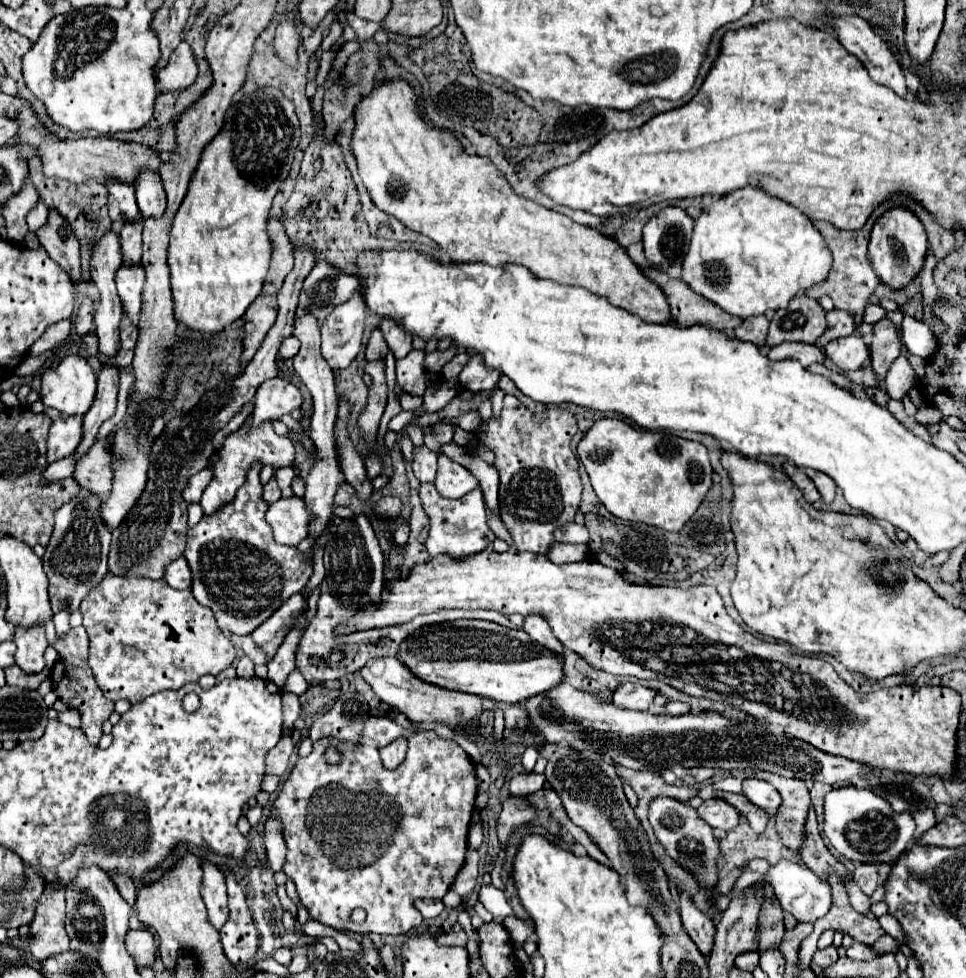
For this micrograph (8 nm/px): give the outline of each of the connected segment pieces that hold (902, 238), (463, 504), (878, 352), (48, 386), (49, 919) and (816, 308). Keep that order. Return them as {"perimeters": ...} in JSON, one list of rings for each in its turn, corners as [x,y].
{"perimeters":[[[[893,208],[887,214],[883,214],[873,226],[869,242],[869,260],[883,284],[887,284],[893,290],[901,290],[921,272],[927,248],[927,232],[919,218],[905,208]]],[[[421,484],[419,498],[421,498],[425,514],[429,516],[429,524],[431,524],[429,538],[425,544],[431,558],[435,558],[439,554],[451,554],[453,558],[463,558],[463,556],[477,554],[477,552],[491,548],[495,536],[491,534],[491,530],[487,526],[485,500],[483,500],[481,488],[471,490],[469,494],[465,494],[459,500],[449,500],[449,498],[439,496],[439,492],[435,490],[433,484]]],[[[883,318],[873,328],[871,340],[871,368],[879,378],[879,388],[885,390],[885,376],[891,364],[901,356],[901,344],[897,342],[897,328],[891,320]]],[[[77,354],[65,356],[57,368],[45,368],[45,372],[41,376],[41,400],[43,400],[43,404],[47,408],[59,410],[63,418],[85,416],[95,400],[95,390],[97,390],[95,372],[91,370],[89,362]]],[[[49,882],[37,900],[35,918],[29,924],[29,950],[35,960],[43,962],[49,956],[69,950],[65,932],[65,884]]],[[[789,302],[787,308],[777,310],[777,314],[771,320],[769,328],[769,348],[783,344],[783,342],[807,342],[807,344],[817,344],[819,338],[827,330],[827,320],[825,320],[825,310],[821,308],[819,302]]]]}

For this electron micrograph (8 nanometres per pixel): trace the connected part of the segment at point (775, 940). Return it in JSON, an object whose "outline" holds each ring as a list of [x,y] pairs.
{"outline":[[[765,900],[759,912],[759,942],[761,948],[769,948],[773,944],[779,944],[783,934],[785,934],[785,926],[783,926],[783,910],[779,908],[777,900]]]}

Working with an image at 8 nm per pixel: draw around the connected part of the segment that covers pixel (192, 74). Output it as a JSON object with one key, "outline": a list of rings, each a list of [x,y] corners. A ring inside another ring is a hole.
{"outline":[[[181,40],[177,50],[171,54],[169,64],[157,72],[157,88],[159,92],[165,90],[179,90],[191,86],[197,78],[197,62],[191,52],[191,46]]]}

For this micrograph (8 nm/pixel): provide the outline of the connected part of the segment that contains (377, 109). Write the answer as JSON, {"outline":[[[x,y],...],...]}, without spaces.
{"outline":[[[395,78],[375,82],[373,90],[365,94],[353,110],[353,118],[355,130],[351,136],[351,152],[373,204],[403,222],[409,230],[431,238],[451,256],[453,262],[485,262],[489,266],[501,266],[501,262],[521,264],[531,270],[535,278],[587,288],[645,322],[669,322],[669,304],[665,294],[655,282],[641,274],[639,266],[627,256],[625,248],[621,248],[613,238],[599,234],[595,228],[581,226],[555,210],[517,196],[489,158],[469,156],[453,134],[423,120],[415,88],[407,80]]]}

